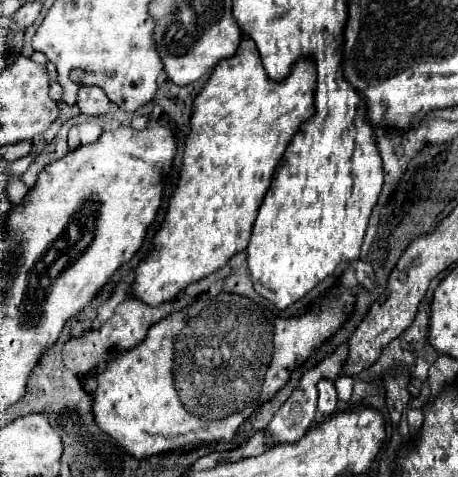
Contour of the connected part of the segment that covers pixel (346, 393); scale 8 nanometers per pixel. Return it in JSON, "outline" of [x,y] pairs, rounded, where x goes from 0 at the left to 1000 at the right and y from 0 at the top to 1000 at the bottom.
{"outline":[[[742,790],[738,799],[729,799],[729,807],[734,807],[742,841],[764,841],[764,832],[769,832],[769,790]]]}

